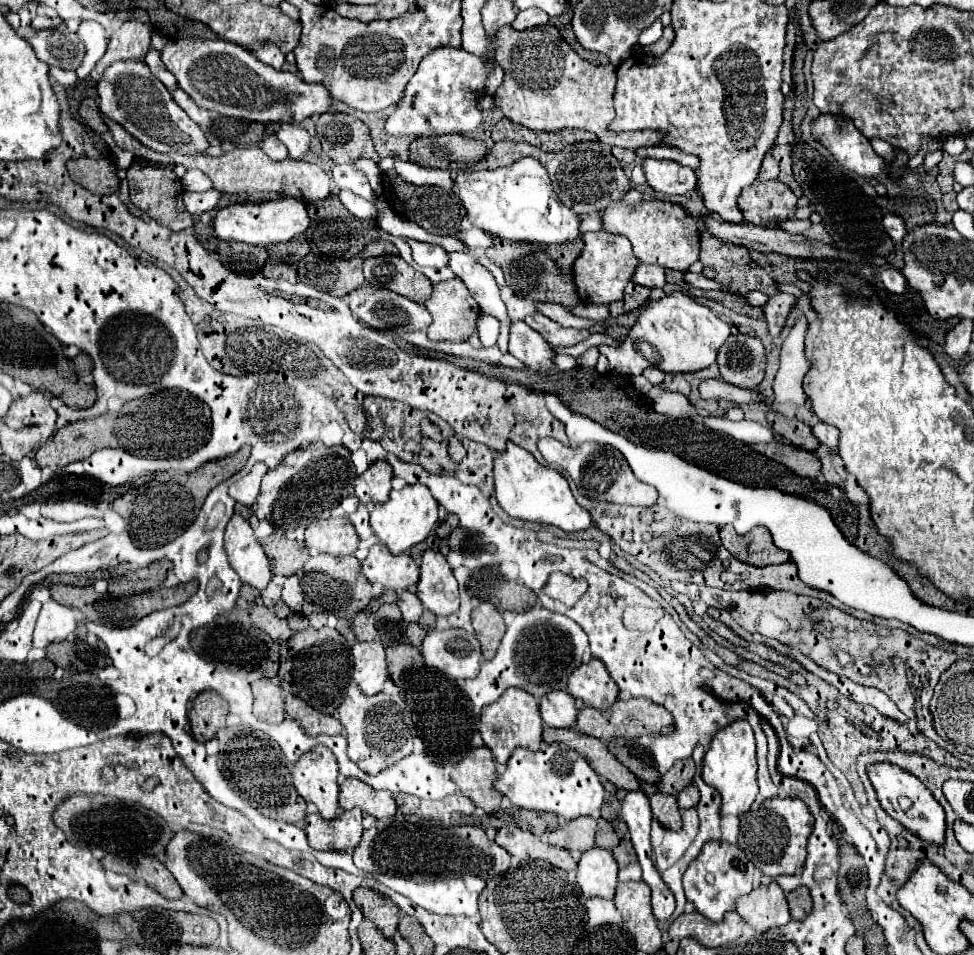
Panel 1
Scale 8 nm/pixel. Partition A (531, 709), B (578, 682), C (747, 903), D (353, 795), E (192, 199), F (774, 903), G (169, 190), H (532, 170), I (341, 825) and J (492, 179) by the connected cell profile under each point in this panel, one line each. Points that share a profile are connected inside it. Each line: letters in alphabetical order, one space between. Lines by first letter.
A
B
C F
D
E
G
H J
I

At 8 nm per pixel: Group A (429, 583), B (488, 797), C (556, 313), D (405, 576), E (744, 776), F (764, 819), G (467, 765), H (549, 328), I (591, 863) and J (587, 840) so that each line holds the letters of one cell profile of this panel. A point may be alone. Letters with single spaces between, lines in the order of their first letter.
A
B G
C
D
E
F
H
I
J

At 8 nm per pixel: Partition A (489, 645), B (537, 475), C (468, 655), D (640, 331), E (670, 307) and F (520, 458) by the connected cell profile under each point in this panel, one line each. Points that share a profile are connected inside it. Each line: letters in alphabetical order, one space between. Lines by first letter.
A
B F
C
D E

